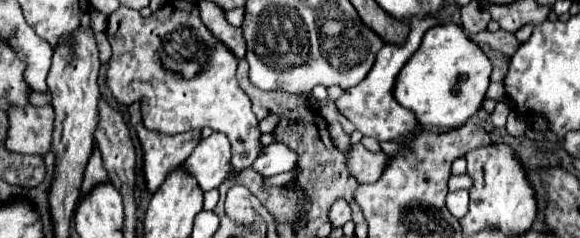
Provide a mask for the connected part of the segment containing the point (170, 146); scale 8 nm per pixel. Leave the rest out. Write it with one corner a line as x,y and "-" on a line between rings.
140,102
130,104
128,112
130,112
130,122
136,128
136,134
142,142
144,176
146,176
148,190
156,192
158,186
168,176
168,172
172,168
176,168
178,164
182,164
192,154
192,150
200,142
200,130
190,130
190,132
184,132
184,134
166,136
166,134
148,130
142,124

